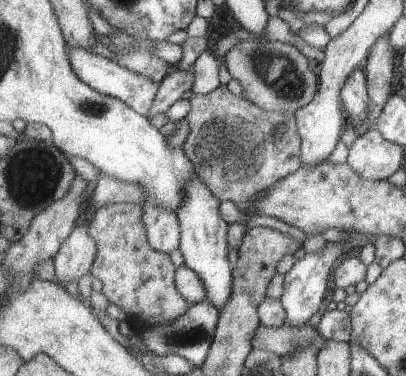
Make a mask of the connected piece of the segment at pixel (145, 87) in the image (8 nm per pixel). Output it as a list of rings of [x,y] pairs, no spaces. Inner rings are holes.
[[[70,45],[72,62],[79,77],[86,81],[95,91],[123,100],[129,107],[135,108],[141,115],[149,116],[154,107],[155,98],[158,97],[160,82],[149,79],[139,72],[123,67],[119,63],[110,61],[100,54],[81,48],[73,48]]]

